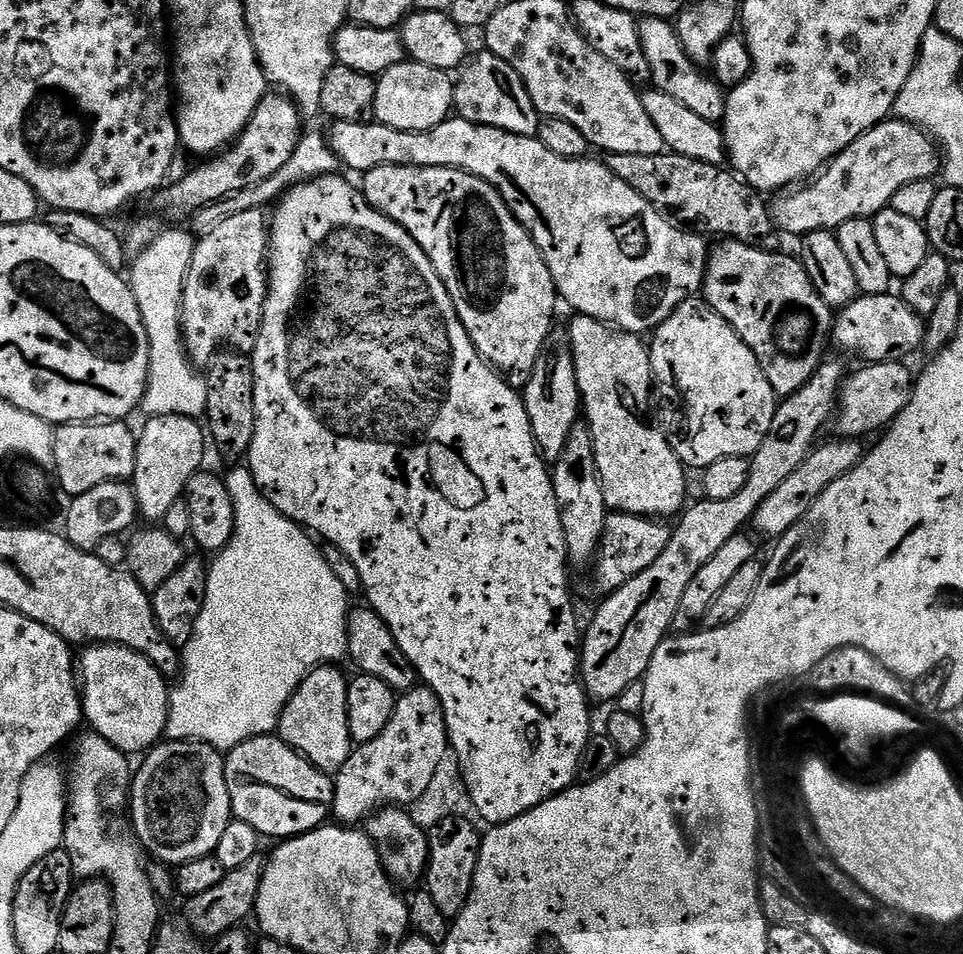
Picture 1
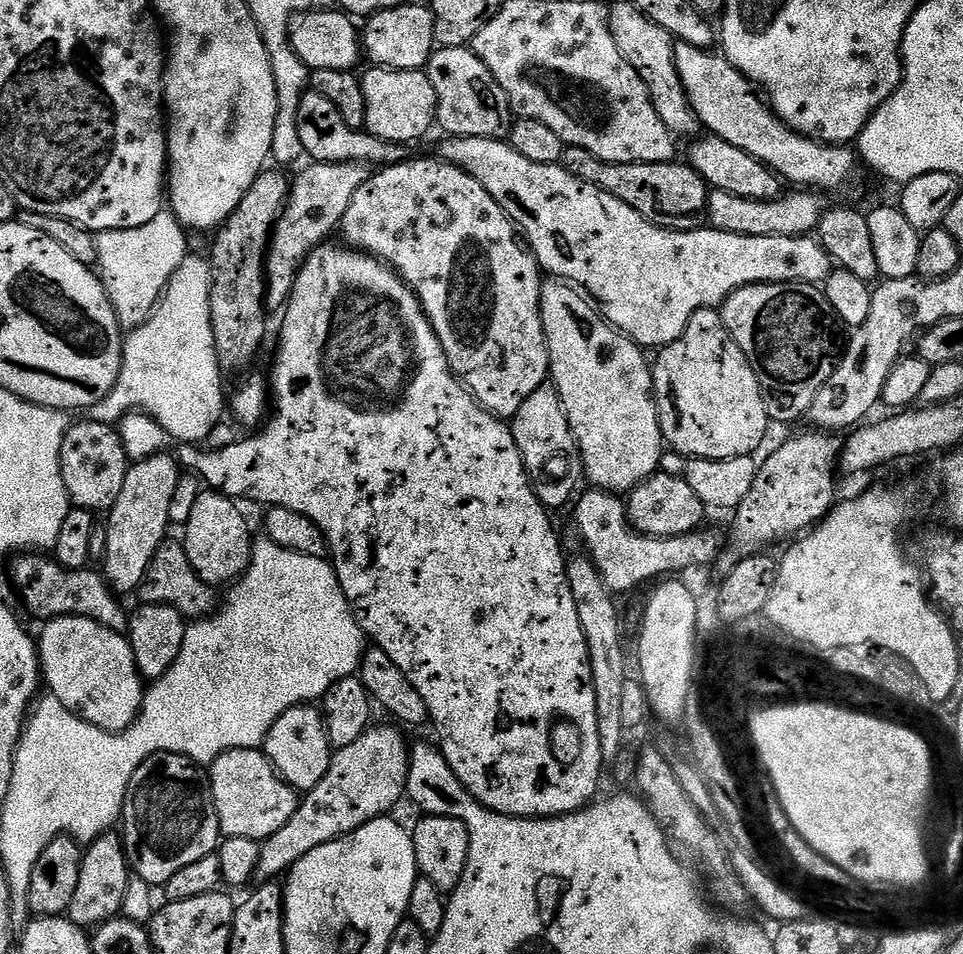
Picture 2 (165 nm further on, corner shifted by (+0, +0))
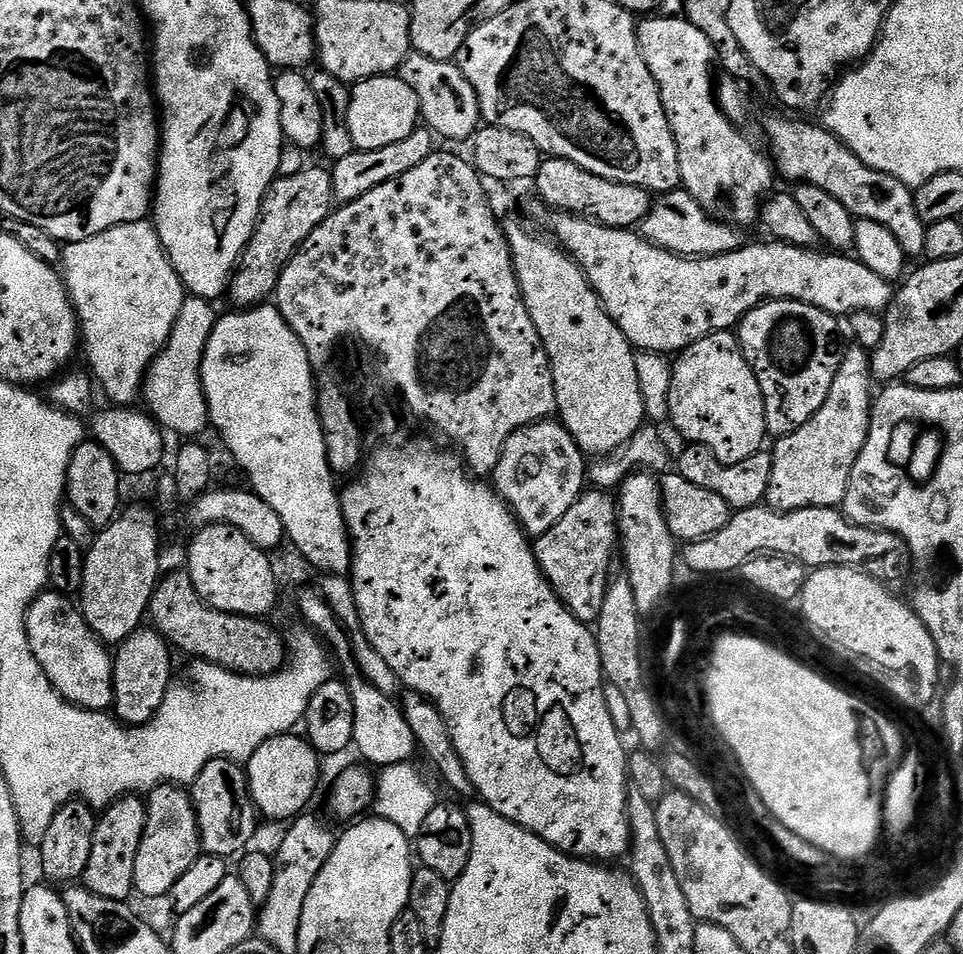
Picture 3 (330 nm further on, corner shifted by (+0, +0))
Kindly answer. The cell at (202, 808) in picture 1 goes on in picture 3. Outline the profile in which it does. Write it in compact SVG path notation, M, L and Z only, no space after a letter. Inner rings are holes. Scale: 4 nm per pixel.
M157 784L146 796L146 826L142 830L142 842L138 846L138 858L134 862L135 891L144 896L167 897L170 886L182 878L182 873L202 854L200 827L192 797L183 787L175 784Z

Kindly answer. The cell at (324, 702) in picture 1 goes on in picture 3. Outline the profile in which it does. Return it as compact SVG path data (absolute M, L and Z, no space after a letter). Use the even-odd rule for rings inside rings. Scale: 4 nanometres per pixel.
M296 735L275 736L262 742L262 746L258 746L246 761L248 789L257 813L263 819L265 816L268 820L288 822L301 815L320 784L322 757L303 735Z

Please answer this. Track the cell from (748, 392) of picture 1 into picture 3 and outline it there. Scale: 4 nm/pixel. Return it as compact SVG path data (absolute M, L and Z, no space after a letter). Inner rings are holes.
M731 331L715 332L675 357L670 378L670 423L689 444L706 446L723 464L746 462L765 447L768 436L762 390Z

